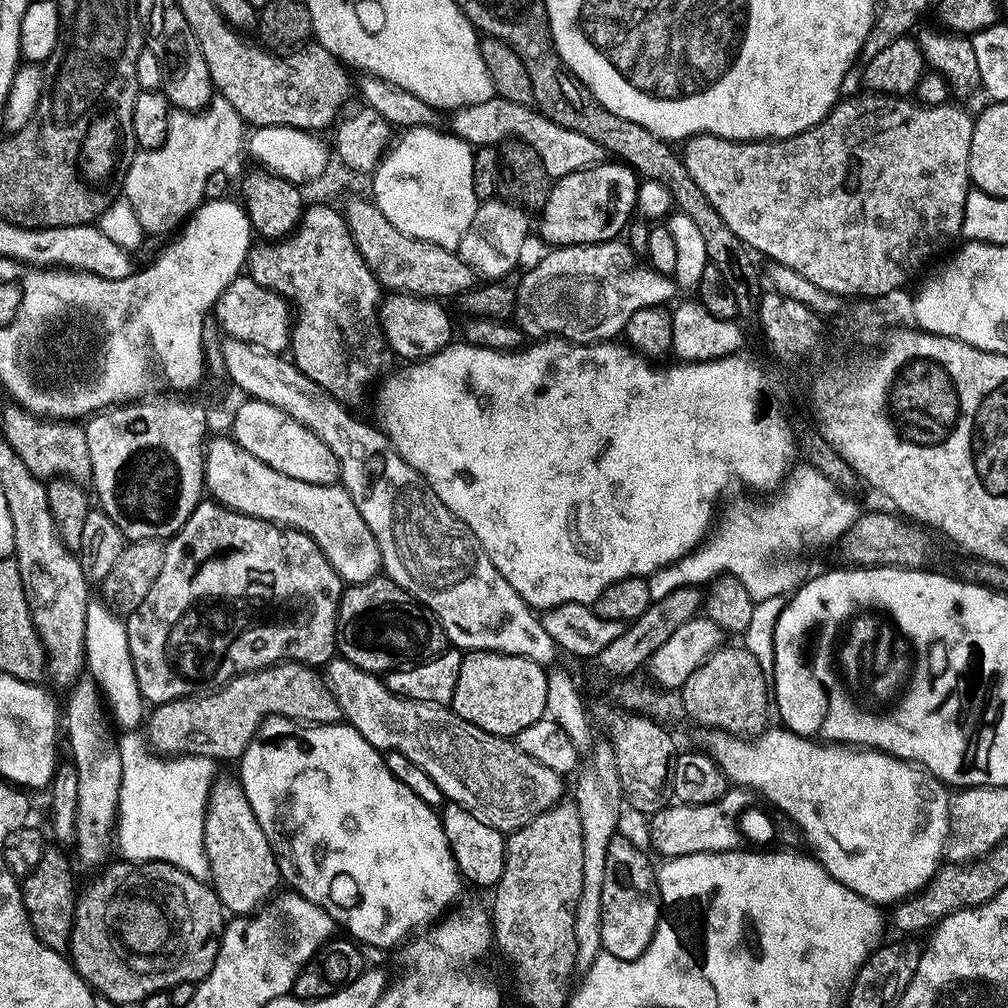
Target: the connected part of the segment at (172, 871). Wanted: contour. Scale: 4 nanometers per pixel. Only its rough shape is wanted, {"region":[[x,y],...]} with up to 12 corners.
{"region":[[166,861],[109,863],[66,949],[112,1004],[205,980],[226,909]]}

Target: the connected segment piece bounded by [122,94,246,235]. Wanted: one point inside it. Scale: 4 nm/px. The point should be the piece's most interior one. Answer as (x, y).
(165, 185)

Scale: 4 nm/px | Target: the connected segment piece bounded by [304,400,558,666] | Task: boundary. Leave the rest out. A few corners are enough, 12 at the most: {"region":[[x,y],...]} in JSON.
{"region":[[342,404],[311,427],[449,645],[557,663],[474,533]]}

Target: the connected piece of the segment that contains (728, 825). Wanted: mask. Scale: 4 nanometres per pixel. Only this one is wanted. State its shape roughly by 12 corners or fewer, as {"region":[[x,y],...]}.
{"region":[[749,789],[714,802],[671,803],[649,819],[667,859],[735,851]]}

